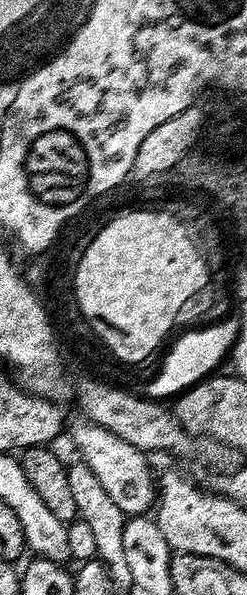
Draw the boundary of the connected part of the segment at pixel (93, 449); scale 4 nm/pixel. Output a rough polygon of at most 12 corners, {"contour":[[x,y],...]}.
{"contour":[[88,421],[73,443],[126,517],[155,503],[146,452]]}

